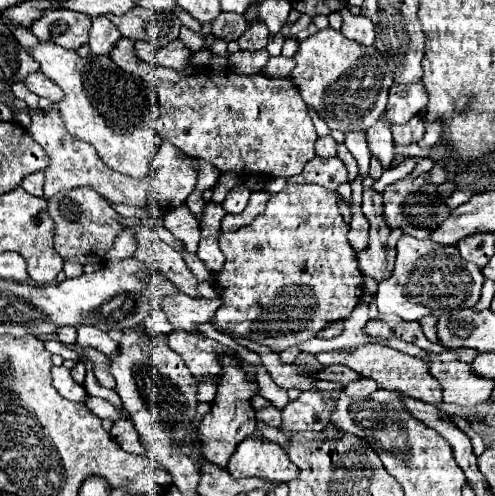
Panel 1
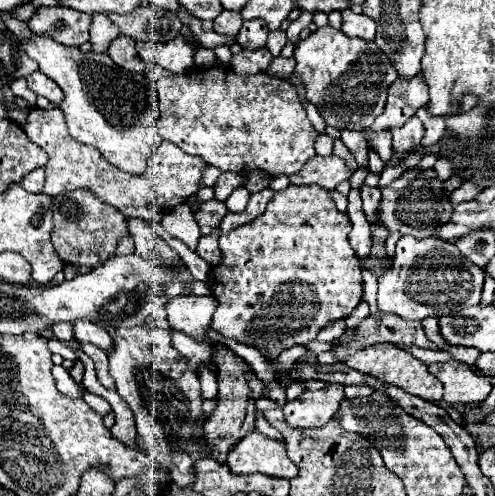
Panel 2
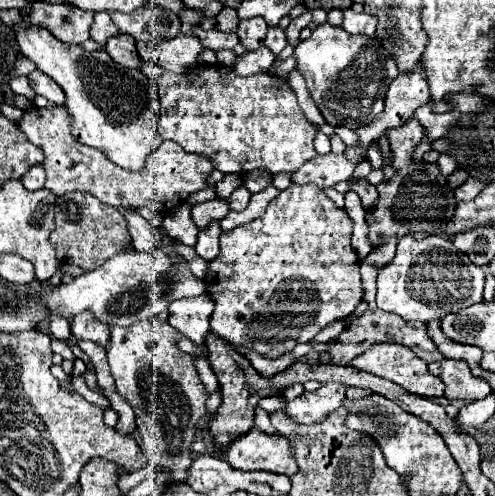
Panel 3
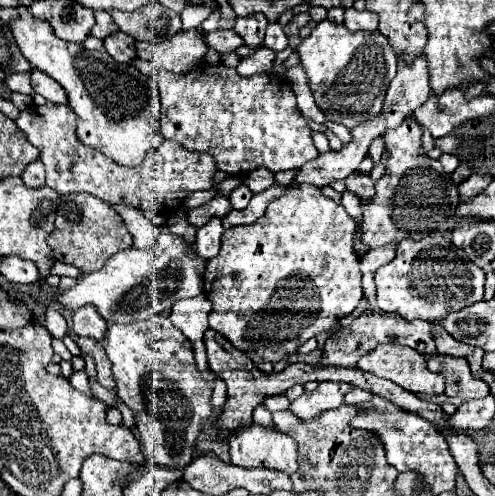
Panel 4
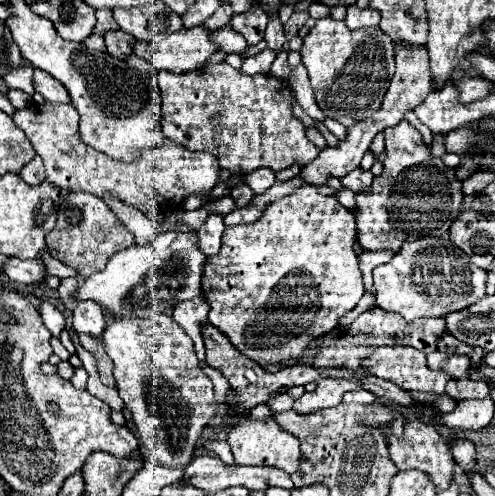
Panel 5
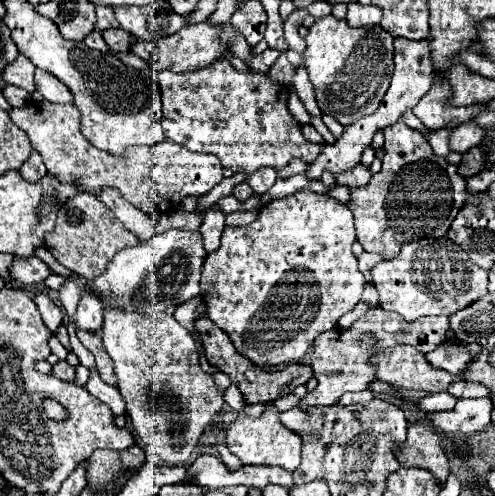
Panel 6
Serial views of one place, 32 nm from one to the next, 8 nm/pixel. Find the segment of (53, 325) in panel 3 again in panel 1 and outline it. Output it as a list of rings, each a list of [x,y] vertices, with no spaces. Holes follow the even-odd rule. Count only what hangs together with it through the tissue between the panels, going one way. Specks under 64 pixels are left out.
[[[58,326],[56,338],[64,344],[74,344],[76,342],[76,328],[74,326]]]

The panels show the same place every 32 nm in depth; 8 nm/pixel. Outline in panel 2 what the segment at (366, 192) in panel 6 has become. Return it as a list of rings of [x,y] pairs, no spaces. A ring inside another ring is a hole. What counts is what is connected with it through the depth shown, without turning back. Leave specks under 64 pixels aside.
[[[412,116],[404,126],[390,128],[390,134],[392,134],[392,148],[396,154],[396,164],[404,164],[412,152],[412,146],[420,144],[424,136],[424,126],[416,116]],[[410,168],[392,184],[380,188],[380,192],[382,200],[378,208],[378,226],[386,228],[388,232],[400,232],[402,236],[410,234],[418,240],[436,236],[436,228],[440,228],[440,224],[444,224],[444,220],[448,220],[448,216],[452,216],[454,210],[450,194],[444,190],[444,180],[436,176],[434,168]]]

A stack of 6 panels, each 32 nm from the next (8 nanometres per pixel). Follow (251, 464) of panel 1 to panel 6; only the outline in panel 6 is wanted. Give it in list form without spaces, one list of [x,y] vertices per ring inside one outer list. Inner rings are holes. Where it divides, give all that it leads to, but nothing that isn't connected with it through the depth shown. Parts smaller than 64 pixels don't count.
[[[264,404],[260,418],[238,416],[226,430],[226,446],[236,454],[242,464],[264,464],[264,466],[282,466],[286,470],[296,470],[300,464],[302,440],[290,428],[280,424],[280,410],[274,404]]]

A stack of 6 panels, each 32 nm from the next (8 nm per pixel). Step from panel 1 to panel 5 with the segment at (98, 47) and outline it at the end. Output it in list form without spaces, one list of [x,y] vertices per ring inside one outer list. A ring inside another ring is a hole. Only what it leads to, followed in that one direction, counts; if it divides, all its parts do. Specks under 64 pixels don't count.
[[[98,8],[98,10],[96,10],[96,18],[98,18],[98,22],[96,22],[96,26],[94,26],[94,32],[100,34],[100,36],[102,36],[106,30],[116,30],[116,28],[118,28],[116,20],[112,18],[112,10],[110,10],[110,8],[106,8],[106,10],[104,10],[104,8],[102,8],[102,10]]]

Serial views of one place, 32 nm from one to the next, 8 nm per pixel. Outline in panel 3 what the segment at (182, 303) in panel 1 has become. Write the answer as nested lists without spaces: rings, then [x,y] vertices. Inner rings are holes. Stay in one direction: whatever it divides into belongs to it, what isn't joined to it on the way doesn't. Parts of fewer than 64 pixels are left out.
[[[208,294],[174,300],[168,308],[170,312],[168,322],[176,326],[176,330],[188,336],[190,340],[196,340],[196,344],[204,344],[208,332],[208,318],[212,310],[214,310],[214,302]]]

